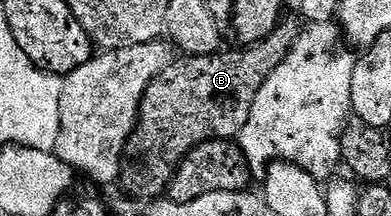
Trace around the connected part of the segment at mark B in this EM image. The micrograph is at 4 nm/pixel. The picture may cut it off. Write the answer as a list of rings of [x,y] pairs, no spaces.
[[[284,16],[275,31],[259,44],[239,47],[237,51],[224,50],[212,55],[188,56],[184,60],[186,63],[174,62],[148,85],[141,100],[138,125],[131,129],[131,134],[121,145],[124,162],[133,163],[133,169],[141,180],[133,189],[135,194],[151,200],[160,198],[168,190],[179,163],[195,146],[207,141],[238,138],[249,119],[257,93],[269,75],[283,63],[302,31],[302,22],[296,19]]]

